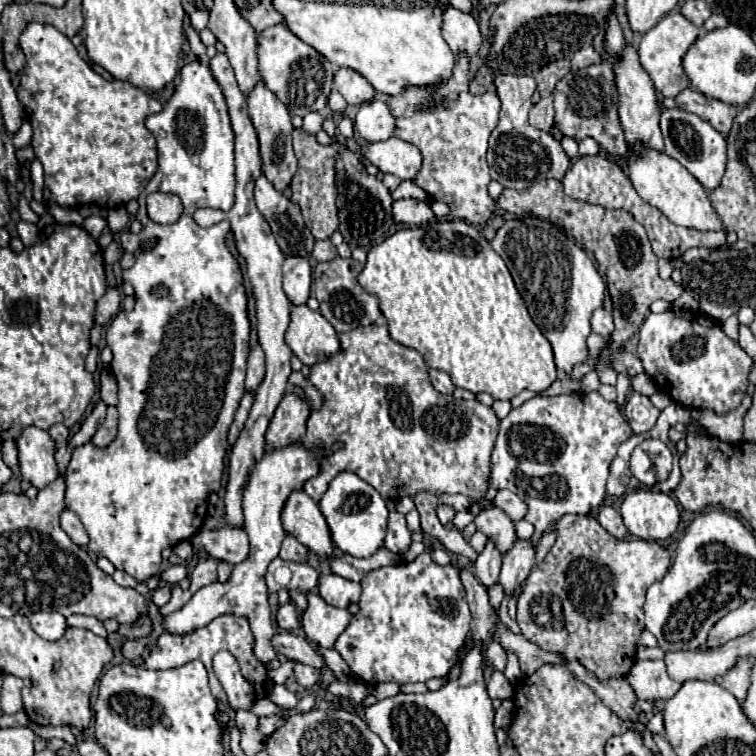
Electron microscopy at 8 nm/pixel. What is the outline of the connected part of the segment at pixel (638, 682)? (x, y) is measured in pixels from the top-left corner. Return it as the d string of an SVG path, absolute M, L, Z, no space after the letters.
M636 661L626 675L636 699L650 703L664 703L678 689L680 683L668 679L664 671L664 661Z

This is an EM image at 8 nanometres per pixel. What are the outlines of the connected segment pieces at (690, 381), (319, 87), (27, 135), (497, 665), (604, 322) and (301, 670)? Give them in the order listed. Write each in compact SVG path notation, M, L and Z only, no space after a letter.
M668 309L668 311L664 311L664 313L650 313L648 315L648 319L644 321L644 325L642 325L642 329L640 329L640 341L638 341L638 349L636 349L636 355L638 355L638 359L642 361L642 365L644 365L644 373L646 375L650 375L652 377L652 381L654 381L654 373L660 373L662 377L664 377L664 389L670 393L670 397L676 401L676 403L680 403L680 405L684 405L684 407L690 407L690 409L710 409L710 411L714 411L716 415L724 415L724 413L730 413L730 411L734 411L738 405L740 405L740 401L742 401L742 397L746 395L746 387L748 387L748 375L750 375L750 371L752 371L752 367L754 367L754 359L738 345L738 341L734 341L734 339L730 339L724 331L722 331L722 325L716 321L716 319L712 319L712 317L708 317L708 315L704 315L702 311L682 311L682 309Z
M284 23L264 29L258 35L258 67L266 87L288 107L292 115L304 117L310 111L322 111L332 89L332 63L288 31Z
M24 121L19 131L12 136L12 142L16 149L25 147L30 144L33 135L32 126L28 121Z
M488 643L486 645L486 659L492 663L492 667L494 669L498 669L498 671L504 671L504 667L506 667L506 651L498 645L498 643Z
M600 307L600 309L596 309L592 313L592 331L598 333L598 335L602 335L604 339L608 339L612 335L614 323L612 323L612 313L608 309Z
M294 663L294 681L302 687L314 687L322 683L322 675L318 669L308 667L304 663Z

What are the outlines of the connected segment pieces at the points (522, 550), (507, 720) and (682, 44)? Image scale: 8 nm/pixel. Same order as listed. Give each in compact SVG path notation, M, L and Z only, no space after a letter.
M516 539L512 549L506 551L500 571L500 583L504 585L506 593L512 593L516 585L524 585L526 577L530 575L530 569L534 567L534 557L536 547L530 539Z
M504 699L502 705L500 705L500 709L496 711L496 719L494 719L496 729L508 727L512 723L512 713L514 713L514 701L512 699Z
M678 9L668 13L656 27L652 27L652 31L642 35L640 47L638 47L640 63L648 71L650 79L654 81L656 91L662 93L664 97L676 97L684 87L690 85L682 69L682 57L688 51L688 47L696 41L698 35L700 35L700 29L692 21L688 21Z

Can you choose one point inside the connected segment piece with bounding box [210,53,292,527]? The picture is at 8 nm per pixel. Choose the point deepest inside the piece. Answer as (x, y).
(255, 243)

